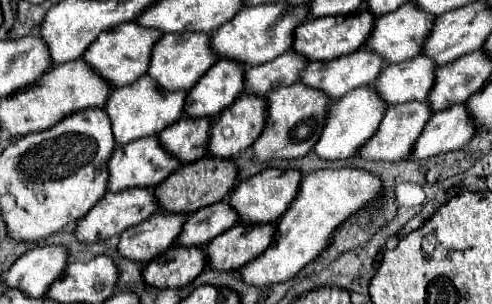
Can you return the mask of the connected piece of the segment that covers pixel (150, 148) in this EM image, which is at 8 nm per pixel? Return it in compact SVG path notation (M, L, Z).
M157 136L139 138L135 142L125 144L125 146L115 146L115 150L107 162L107 170L109 170L107 190L121 192L121 190L131 190L131 188L155 188L175 168L179 168L179 162L161 148Z

